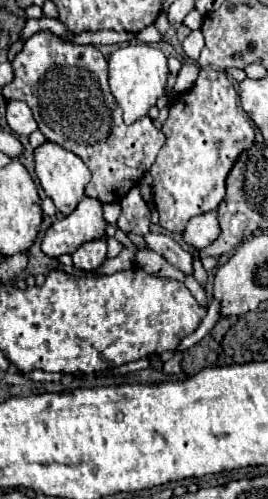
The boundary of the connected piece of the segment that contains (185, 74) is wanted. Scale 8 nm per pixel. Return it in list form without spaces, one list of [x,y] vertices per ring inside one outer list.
[[[185,60],[179,74],[177,74],[177,82],[175,82],[175,92],[185,92],[193,86],[193,82],[197,80],[197,72],[199,72],[199,66],[191,60]]]

